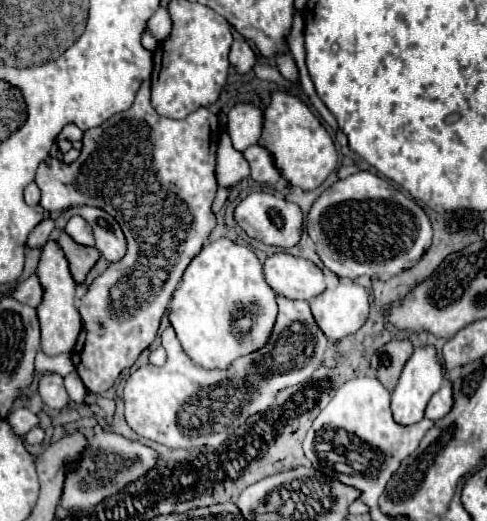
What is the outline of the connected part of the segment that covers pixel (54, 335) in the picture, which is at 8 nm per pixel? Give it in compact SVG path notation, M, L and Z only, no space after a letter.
M47 242L43 246L37 276L39 276L41 286L45 290L43 302L37 308L39 322L41 322L41 348L47 356L71 352L71 348L75 346L77 336L81 332L81 322L79 322L79 312L75 308L75 280L69 272L69 264L67 264L57 242Z

